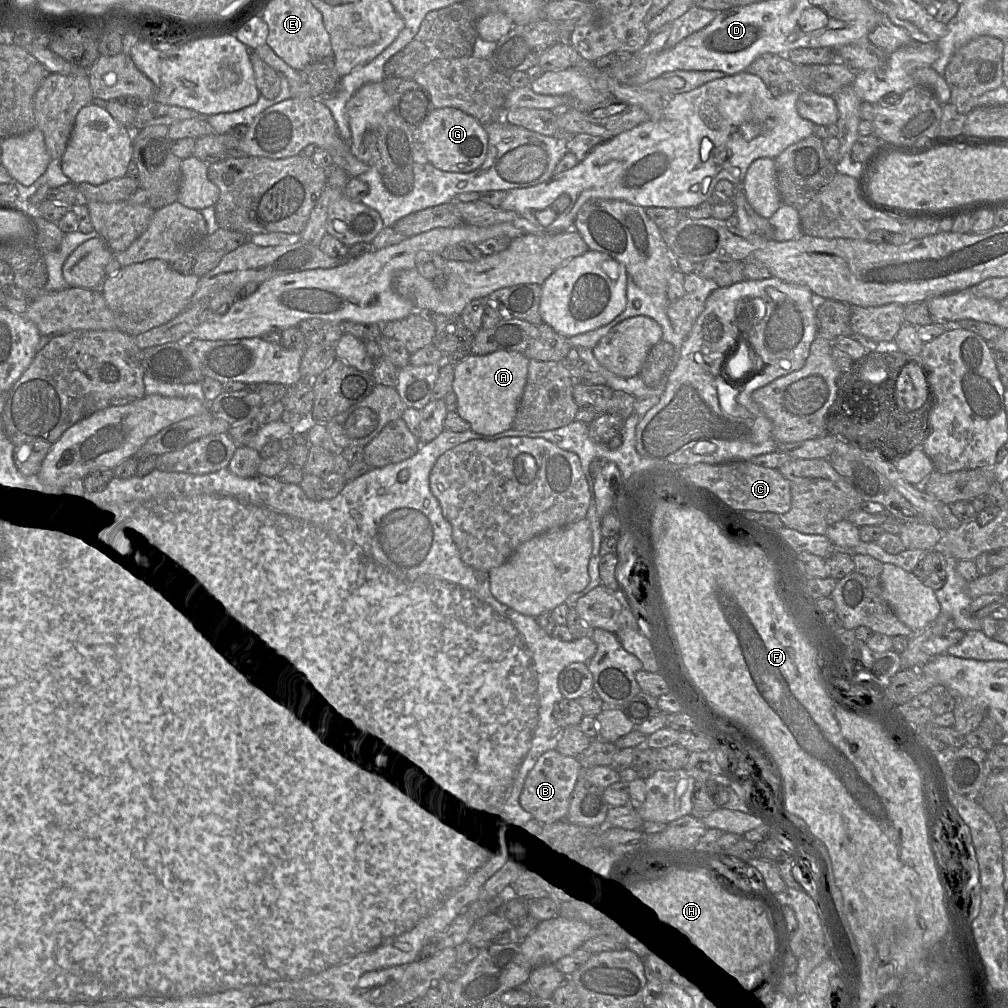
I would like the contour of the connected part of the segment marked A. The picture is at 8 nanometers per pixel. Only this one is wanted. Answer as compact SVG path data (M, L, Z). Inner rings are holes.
M496 351L486 355L471 354L454 367L452 392L457 397L457 413L470 424L470 430L493 435L512 428L528 377L529 359L520 352Z

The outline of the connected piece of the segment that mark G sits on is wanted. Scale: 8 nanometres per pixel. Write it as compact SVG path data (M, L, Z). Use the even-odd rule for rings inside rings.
M451 107L433 109L421 126L413 130L413 138L424 148L428 163L447 172L476 170L485 161L488 151L488 135L484 126L474 117Z

